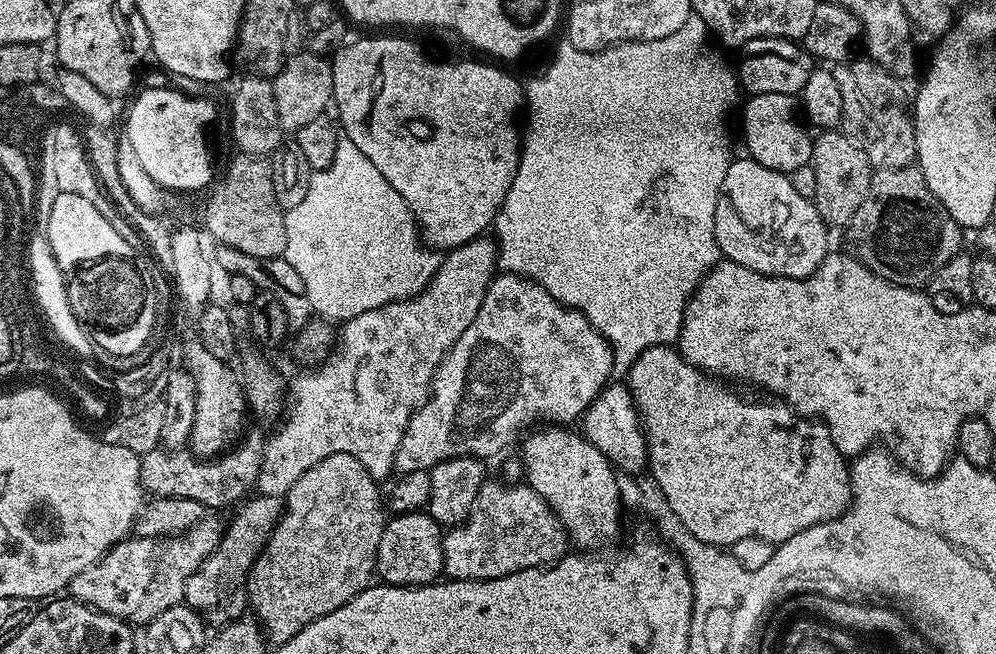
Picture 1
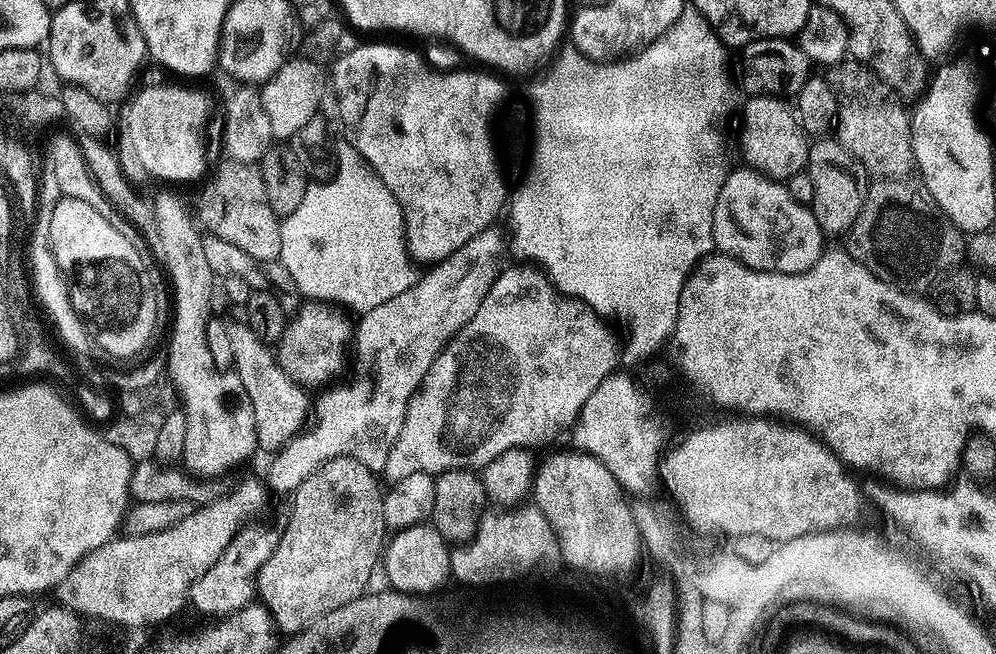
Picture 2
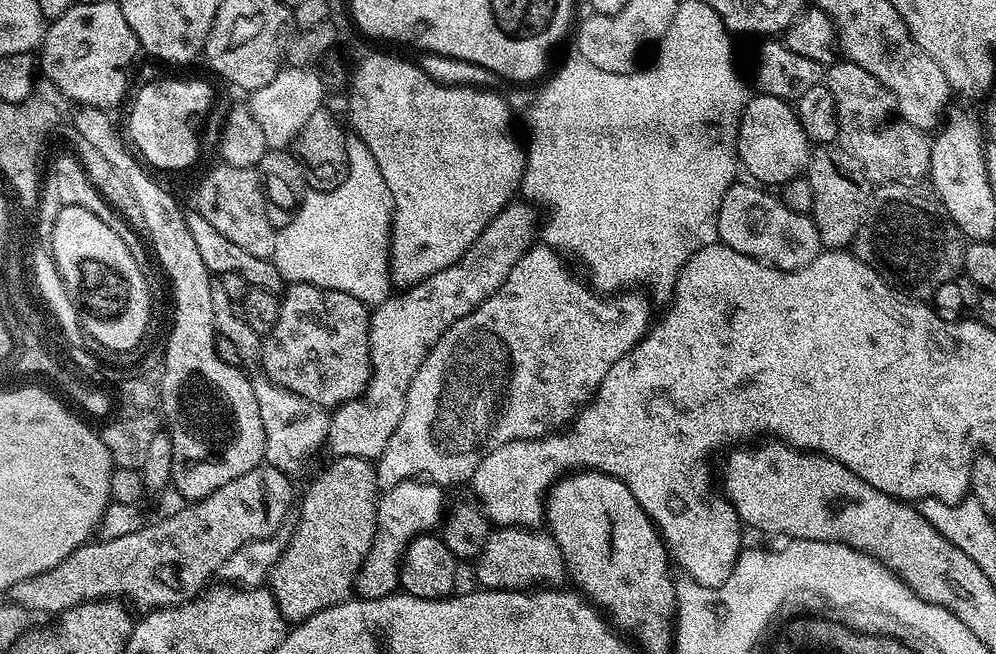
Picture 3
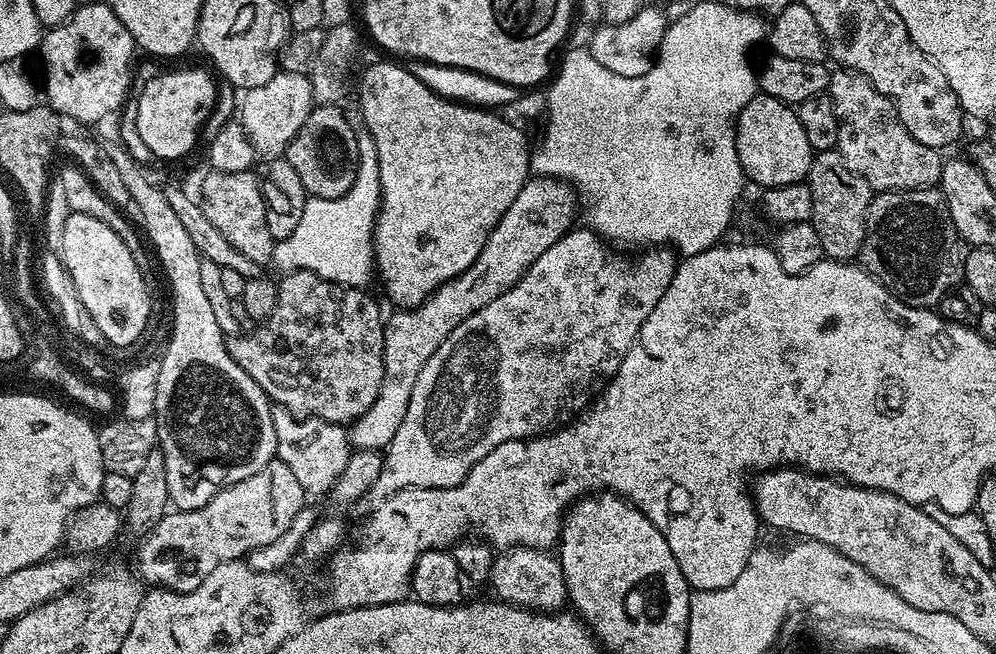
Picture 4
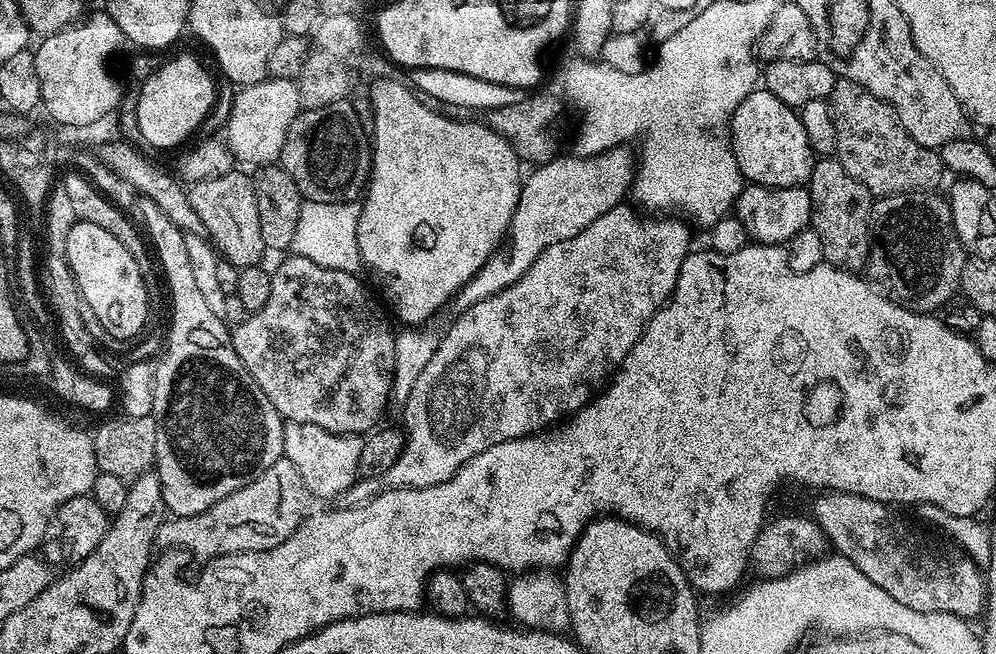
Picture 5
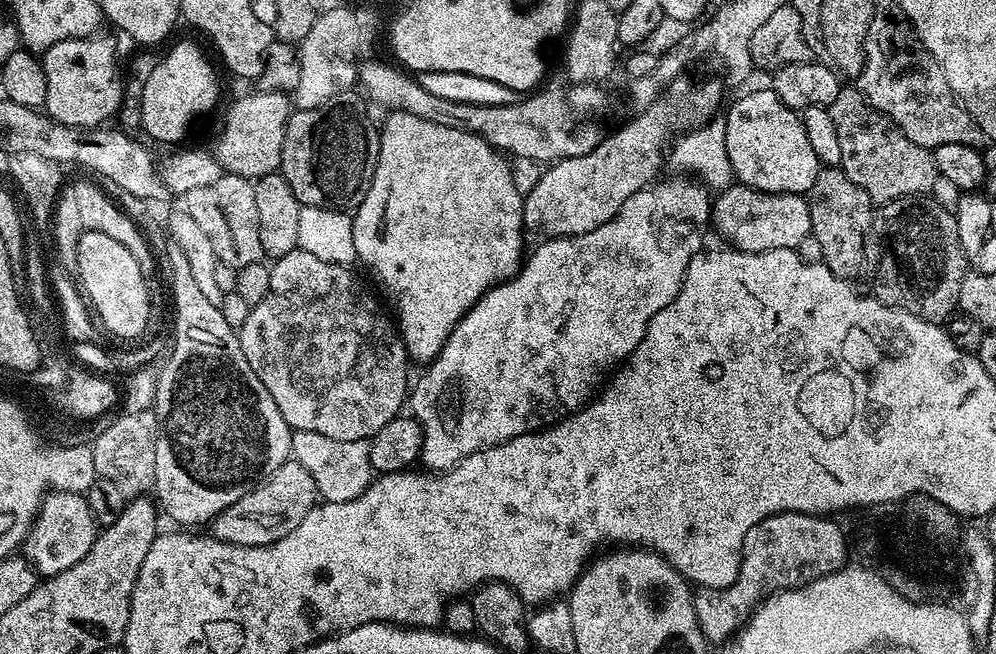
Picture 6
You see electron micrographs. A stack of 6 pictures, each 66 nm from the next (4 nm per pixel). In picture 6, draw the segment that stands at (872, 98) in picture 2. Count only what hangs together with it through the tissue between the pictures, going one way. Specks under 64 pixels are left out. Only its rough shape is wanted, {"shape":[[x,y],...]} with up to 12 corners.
{"shape":[[854,86],[827,107],[839,167],[877,205],[931,193],[931,151]]}

